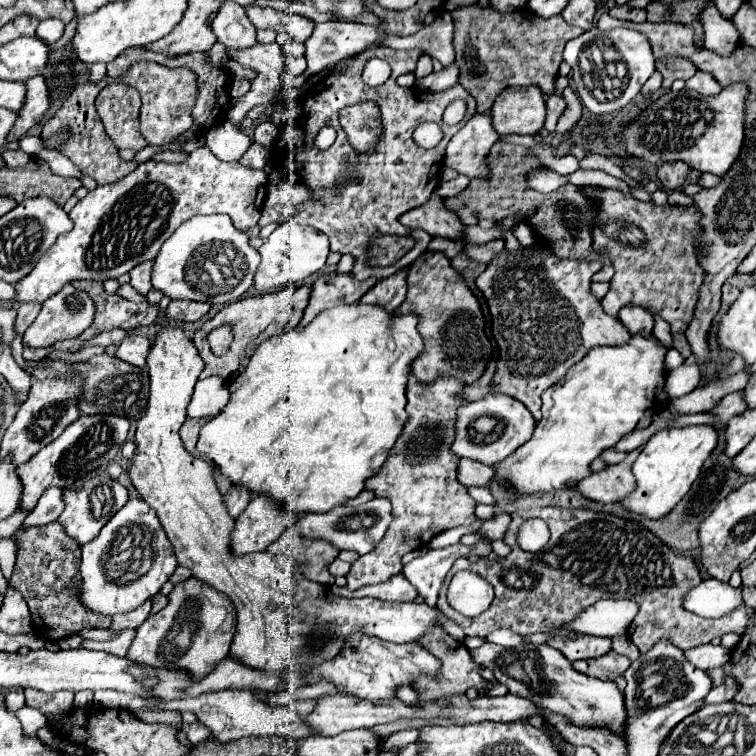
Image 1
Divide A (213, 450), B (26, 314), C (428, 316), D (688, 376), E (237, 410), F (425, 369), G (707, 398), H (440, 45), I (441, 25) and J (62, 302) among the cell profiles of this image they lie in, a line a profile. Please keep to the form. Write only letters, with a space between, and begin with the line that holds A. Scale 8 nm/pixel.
A E
B
C F
D
G
H I
J

